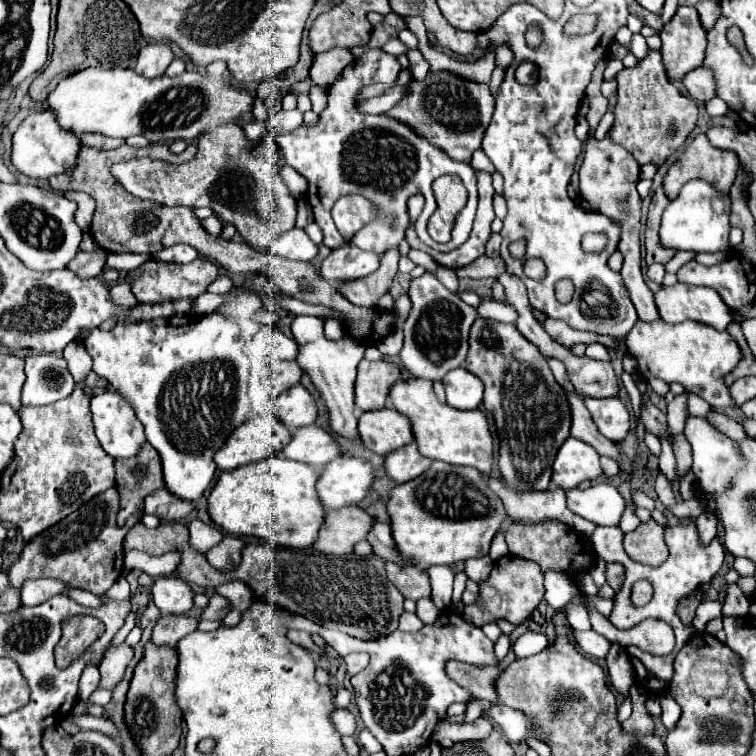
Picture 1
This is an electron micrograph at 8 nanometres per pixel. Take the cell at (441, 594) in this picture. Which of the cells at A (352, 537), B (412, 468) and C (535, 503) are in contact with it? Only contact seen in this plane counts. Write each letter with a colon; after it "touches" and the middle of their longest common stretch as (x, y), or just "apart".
A: apart
B: apart
C: apart

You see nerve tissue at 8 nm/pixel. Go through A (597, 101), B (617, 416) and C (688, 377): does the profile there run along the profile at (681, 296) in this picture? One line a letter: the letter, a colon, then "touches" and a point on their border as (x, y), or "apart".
A: touches (656, 306)
B: apart
C: touches (693, 321)

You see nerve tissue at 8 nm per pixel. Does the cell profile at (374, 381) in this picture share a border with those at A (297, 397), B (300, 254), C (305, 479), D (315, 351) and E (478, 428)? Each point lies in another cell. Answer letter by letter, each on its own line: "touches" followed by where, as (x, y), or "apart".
A: apart
B: apart
C: apart
D: touches (354, 381)
E: touches (389, 391)

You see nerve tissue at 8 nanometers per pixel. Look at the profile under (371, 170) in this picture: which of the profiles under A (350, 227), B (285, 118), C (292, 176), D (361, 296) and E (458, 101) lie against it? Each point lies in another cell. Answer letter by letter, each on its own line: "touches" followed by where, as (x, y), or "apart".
A: touches (333, 206)
B: touches (288, 132)
C: touches (296, 171)
D: touches (388, 249)
E: touches (427, 139)

